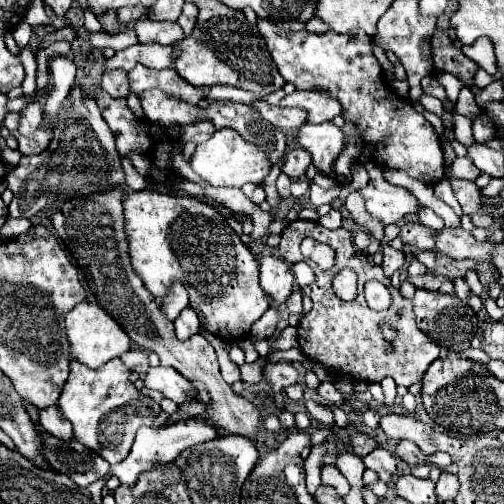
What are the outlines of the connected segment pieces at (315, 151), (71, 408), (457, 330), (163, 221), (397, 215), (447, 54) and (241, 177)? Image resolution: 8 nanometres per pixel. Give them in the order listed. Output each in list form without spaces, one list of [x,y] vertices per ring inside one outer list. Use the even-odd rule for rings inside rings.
[[[329,122],[317,126],[303,124],[295,136],[295,142],[313,156],[313,164],[323,174],[331,172],[331,164],[345,146],[343,132]]]
[[[113,358],[95,370],[85,368],[75,360],[69,364],[69,368],[71,372],[59,396],[59,408],[73,424],[75,438],[103,456],[109,464],[117,464],[129,454],[141,426],[161,428],[167,422],[167,414],[161,410],[161,406],[133,386],[119,358]]]
[[[417,290],[413,296],[413,312],[417,318],[417,326],[421,332],[425,332],[435,344],[443,346],[445,350],[453,352],[463,352],[471,346],[473,336],[477,334],[477,314],[469,308],[463,306],[461,300],[455,296],[445,296],[429,290]]]
[[[141,190],[141,192],[129,192],[123,200],[123,208],[125,208],[125,232],[129,238],[131,264],[135,272],[141,276],[145,288],[155,296],[157,302],[163,302],[173,282],[181,282],[189,292],[191,306],[199,308],[205,314],[207,330],[213,336],[221,340],[237,340],[251,332],[251,326],[269,308],[271,300],[259,286],[259,264],[255,256],[213,206],[191,196]]]
[[[371,162],[369,168],[369,184],[361,188],[361,196],[365,200],[367,212],[381,220],[385,226],[399,222],[407,214],[419,212],[419,202],[411,192],[407,192],[401,186],[389,184],[383,178],[383,172],[377,164]]]
[[[435,32],[431,40],[431,52],[435,70],[449,72],[457,76],[465,86],[473,86],[473,74],[477,72],[477,64],[469,60],[449,38],[447,32]]]
[[[221,128],[217,130],[205,144],[199,144],[195,154],[189,160],[195,174],[199,174],[211,186],[233,186],[241,188],[247,182],[261,184],[263,178],[269,174],[271,162],[269,158],[253,144],[247,144],[235,130]]]

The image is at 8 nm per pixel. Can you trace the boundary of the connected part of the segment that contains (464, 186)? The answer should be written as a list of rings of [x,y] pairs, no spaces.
[[[451,180],[451,186],[453,186],[453,192],[455,192],[465,214],[473,214],[473,208],[475,208],[475,212],[479,212],[481,209],[481,190],[475,186],[475,182]]]

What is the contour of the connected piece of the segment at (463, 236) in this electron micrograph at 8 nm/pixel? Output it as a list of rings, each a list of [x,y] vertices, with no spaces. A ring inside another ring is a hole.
[[[463,228],[435,230],[435,248],[453,260],[475,260],[479,264],[491,264],[491,252],[499,248],[495,242],[477,242],[473,234]]]

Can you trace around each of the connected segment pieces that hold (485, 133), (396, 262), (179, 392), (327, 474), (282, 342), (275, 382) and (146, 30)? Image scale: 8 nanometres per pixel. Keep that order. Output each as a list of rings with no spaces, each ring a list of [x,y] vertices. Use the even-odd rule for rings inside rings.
[[[485,112],[479,114],[479,116],[473,120],[473,136],[475,136],[479,142],[487,142],[487,140],[491,140],[495,134],[497,134],[497,128],[495,128],[493,120],[491,120]]]
[[[385,246],[383,248],[383,270],[385,270],[385,276],[391,276],[395,270],[399,270],[405,262],[405,256],[401,250],[393,250],[391,246]]]
[[[151,366],[145,374],[145,388],[157,390],[165,394],[165,398],[171,398],[175,404],[183,404],[189,398],[195,398],[193,386],[189,380],[185,380],[181,374],[177,374],[173,368],[165,366]]]
[[[325,464],[321,468],[321,482],[333,486],[341,496],[345,496],[349,492],[349,482],[347,478],[333,466],[333,464]]]
[[[288,326],[285,328],[280,336],[275,340],[271,346],[270,351],[288,350],[293,347],[298,347],[297,328]]]
[[[267,364],[265,366],[265,378],[271,384],[271,390],[277,394],[277,392],[281,392],[281,388],[297,384],[299,372],[289,364]]]
[[[141,18],[133,24],[133,30],[139,36],[139,44],[175,44],[181,38],[185,38],[181,26],[177,22],[153,22],[147,18]]]

